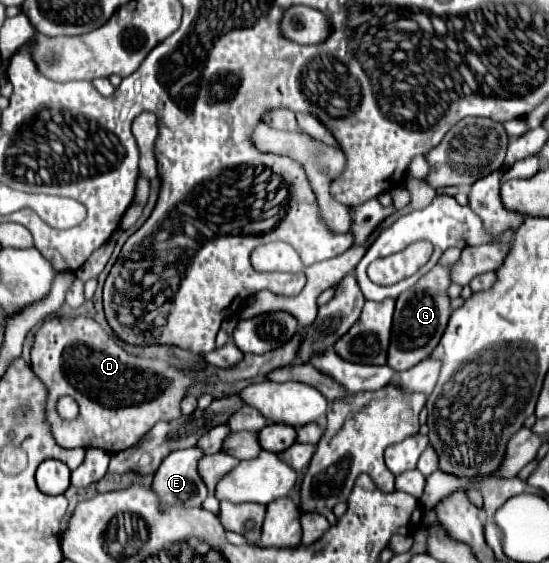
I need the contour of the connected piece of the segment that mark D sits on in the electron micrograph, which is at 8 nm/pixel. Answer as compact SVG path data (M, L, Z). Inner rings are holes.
M53 318L45 320L35 334L31 348L31 368L49 388L47 420L53 428L55 440L63 448L93 446L115 454L137 444L145 436L145 432L155 426L155 422L169 422L179 418L181 400L193 380L231 382L267 376L277 368L293 364L299 346L301 332L297 332L287 344L267 354L245 354L243 362L233 368L219 370L215 366L207 366L199 368L195 374L185 374L181 368L163 360L137 358L133 354L127 354L121 348L117 336L103 330L93 318ZM61 396L73 396L77 400L79 416L75 420L61 420L61 416L57 414L57 400Z

